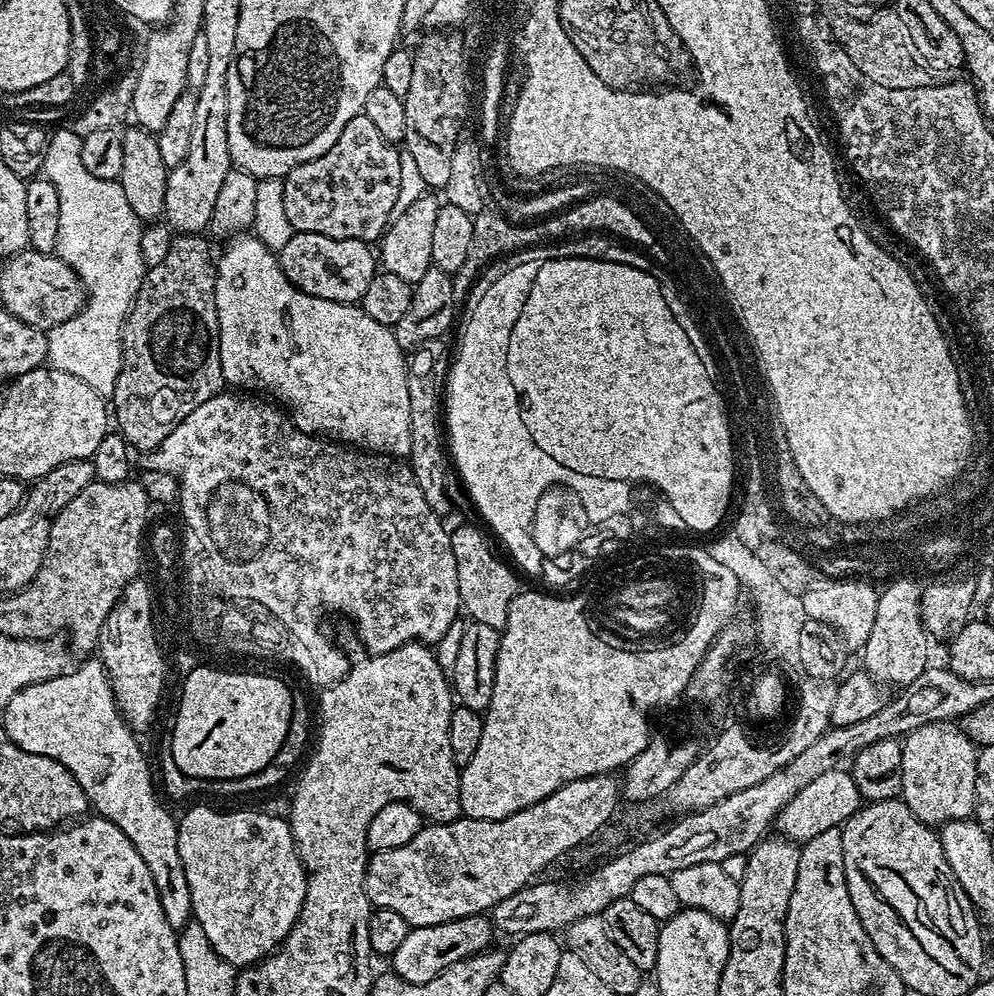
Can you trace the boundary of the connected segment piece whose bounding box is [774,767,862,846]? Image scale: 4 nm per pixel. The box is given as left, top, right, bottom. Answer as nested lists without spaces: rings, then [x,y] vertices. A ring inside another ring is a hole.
[[[843,767],[834,770],[826,770],[826,774],[818,774],[814,782],[802,786],[798,794],[777,814],[774,821],[774,828],[783,839],[795,842],[802,846],[810,838],[824,833],[831,828],[840,828],[853,814],[859,812],[862,801],[858,794],[858,786],[854,786],[854,778],[851,771]]]

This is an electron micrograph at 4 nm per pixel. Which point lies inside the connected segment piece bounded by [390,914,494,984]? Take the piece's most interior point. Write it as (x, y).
(425, 952)

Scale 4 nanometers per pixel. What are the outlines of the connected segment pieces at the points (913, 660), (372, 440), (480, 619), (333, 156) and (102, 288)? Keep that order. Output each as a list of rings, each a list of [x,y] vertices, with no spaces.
[[[896,580],[880,592],[878,614],[874,614],[874,627],[870,629],[870,638],[866,638],[862,649],[862,668],[881,686],[909,684],[930,667],[930,637],[924,631],[924,623],[920,617],[921,591],[921,585],[916,585],[912,580]]]
[[[236,234],[225,244],[228,245],[225,246],[224,253],[221,256],[219,254],[218,263],[215,265],[221,368],[225,385],[236,390],[247,390],[252,394],[263,394],[265,397],[279,402],[285,409],[292,408],[288,409],[291,418],[295,422],[296,428],[303,432],[323,434],[333,442],[351,446],[356,450],[373,454],[387,454],[393,458],[407,457],[412,451],[412,443],[410,442],[410,394],[406,386],[408,370],[406,367],[406,352],[405,349],[398,346],[395,331],[382,326],[382,322],[374,322],[374,318],[370,318],[370,314],[366,314],[363,308],[356,304],[339,304],[338,302],[330,302],[326,298],[314,298],[310,294],[306,294],[301,288],[296,288],[290,282],[290,278],[286,278],[286,274],[280,265],[279,255],[269,250],[255,234]]]
[[[464,524],[461,528],[452,528],[452,549],[454,562],[458,566],[458,594],[460,607],[466,613],[468,620],[503,630],[506,626],[506,614],[510,610],[510,602],[516,597],[517,573],[511,567],[507,568],[498,557],[492,553],[488,540],[472,524]]]
[[[363,114],[350,118],[338,142],[318,158],[294,166],[283,177],[282,202],[293,232],[326,234],[326,238],[354,238],[376,242],[388,231],[394,202],[402,186],[401,149],[382,138],[374,122]]]
[[[64,126],[49,135],[42,176],[54,182],[54,190],[58,190],[58,242],[55,255],[66,262],[74,274],[78,274],[86,293],[84,307],[79,314],[47,329],[47,363],[58,370],[66,370],[66,374],[74,374],[74,378],[82,378],[82,382],[86,382],[86,386],[90,386],[99,396],[110,398],[114,394],[115,382],[122,366],[123,342],[120,335],[124,320],[132,308],[136,292],[143,285],[146,271],[140,245],[142,222],[134,210],[130,210],[130,202],[126,202],[126,193],[119,180],[94,178],[94,174],[82,166],[82,138],[74,134],[70,126]]]

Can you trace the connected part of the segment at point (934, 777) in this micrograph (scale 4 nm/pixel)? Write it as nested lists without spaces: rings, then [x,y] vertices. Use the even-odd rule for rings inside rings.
[[[943,723],[923,724],[903,737],[902,797],[906,807],[929,826],[939,826],[951,820],[966,820],[975,810],[975,764],[977,745],[963,730],[956,732]]]

